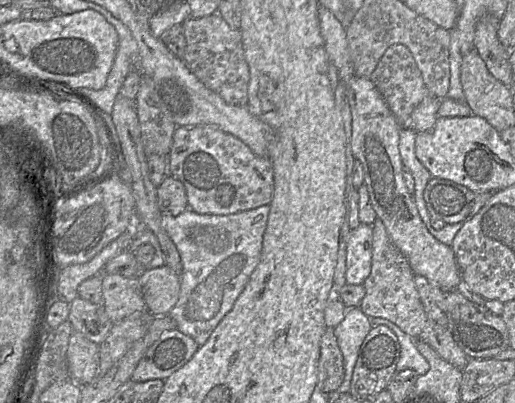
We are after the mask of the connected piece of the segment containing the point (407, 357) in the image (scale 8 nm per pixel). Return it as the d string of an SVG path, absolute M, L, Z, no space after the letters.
M369 317L371 327L385 325L394 332L400 344L400 357L396 366L396 372L405 369L415 370L419 375L424 375L429 371L428 361L420 354L416 348L416 340L402 331L396 324L384 318Z

